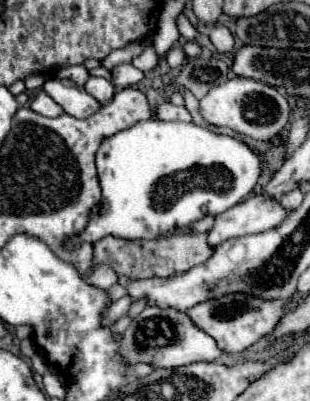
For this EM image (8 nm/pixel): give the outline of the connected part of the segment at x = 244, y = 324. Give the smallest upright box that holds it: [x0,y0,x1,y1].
[188,292,292,354]

